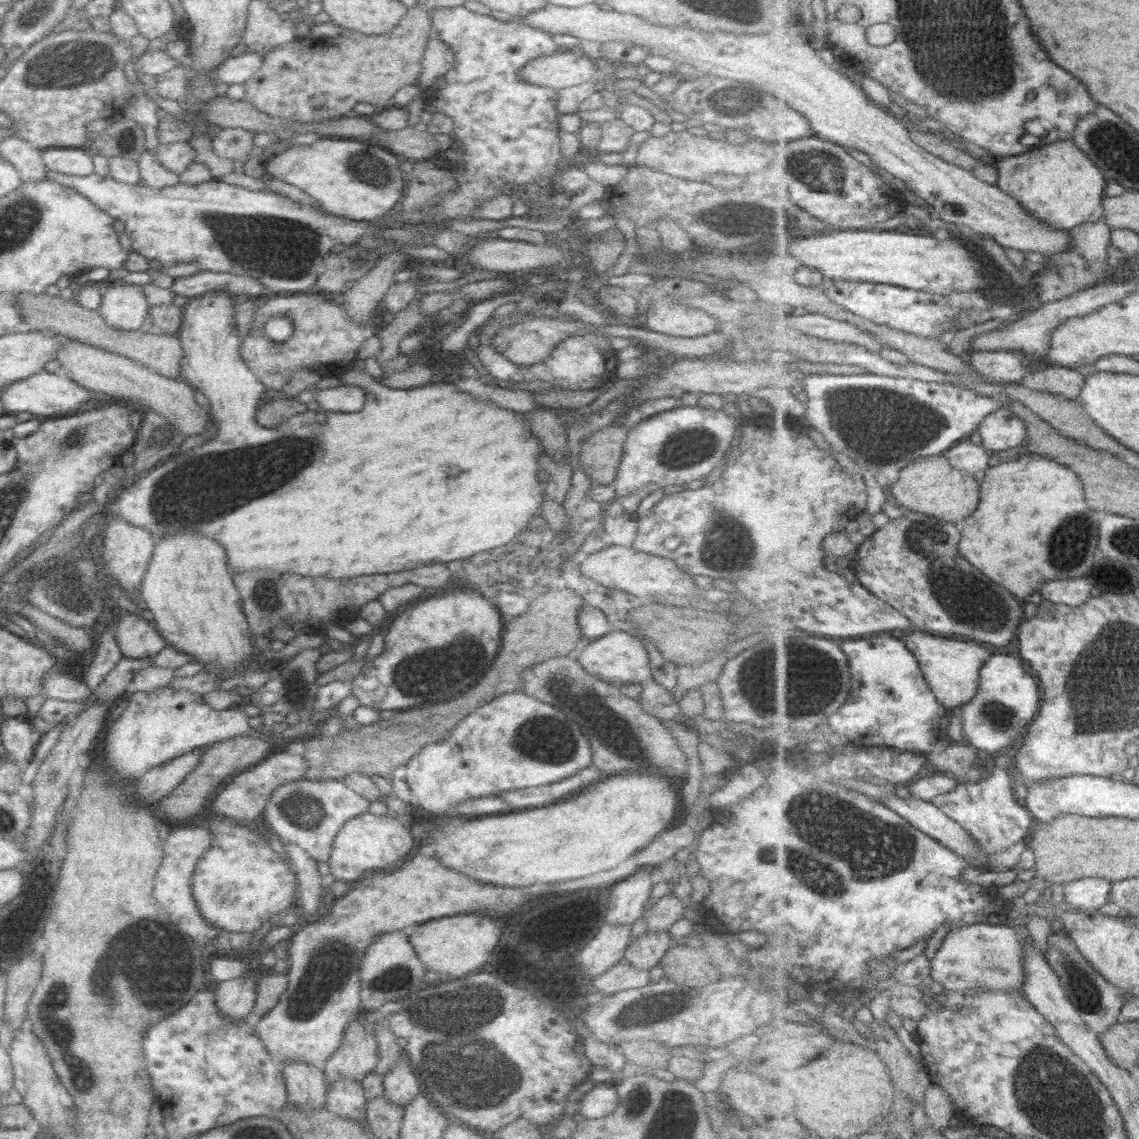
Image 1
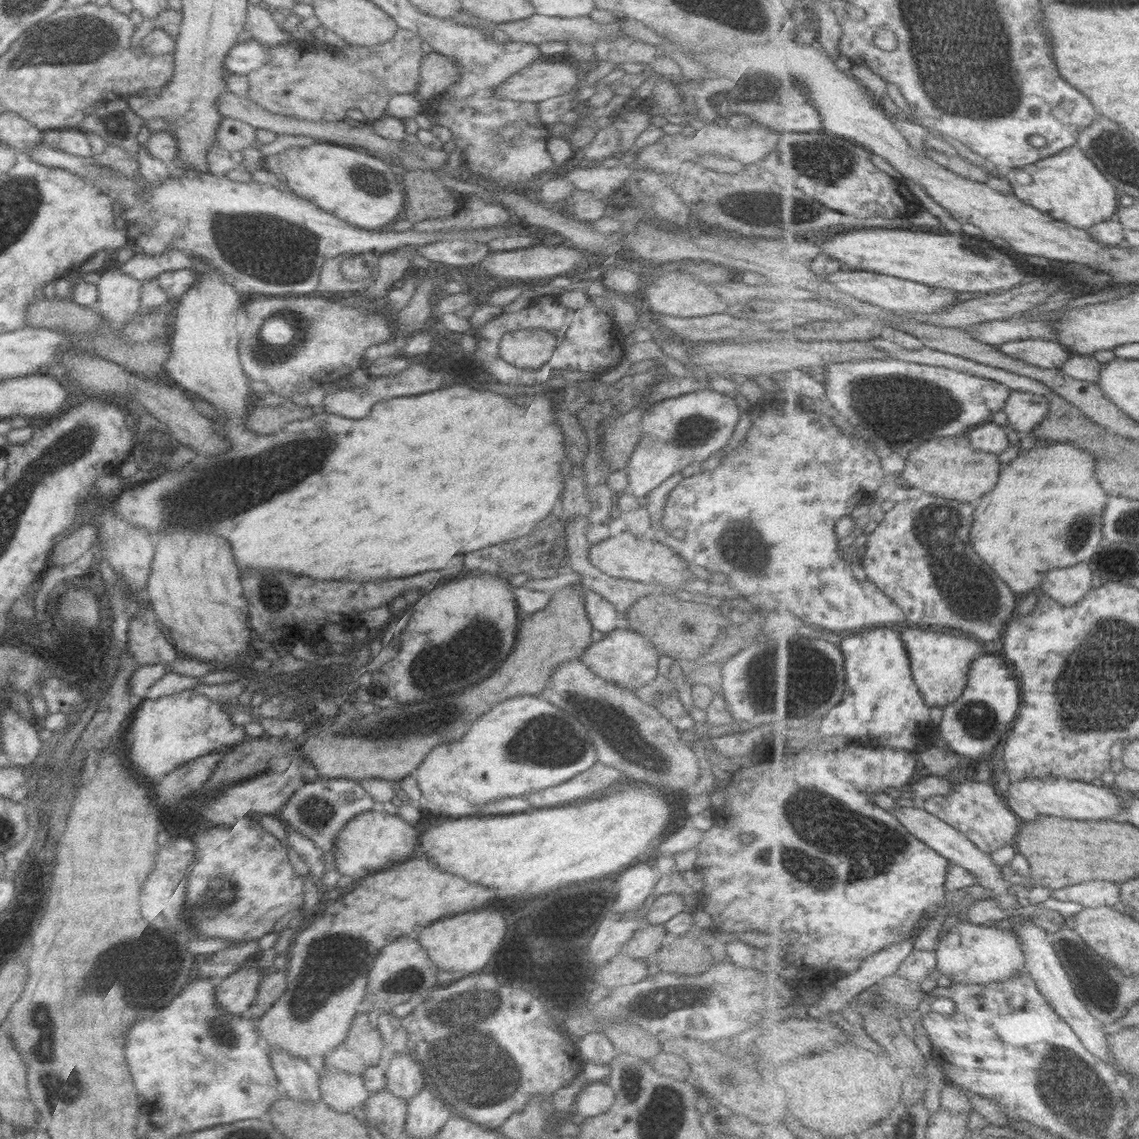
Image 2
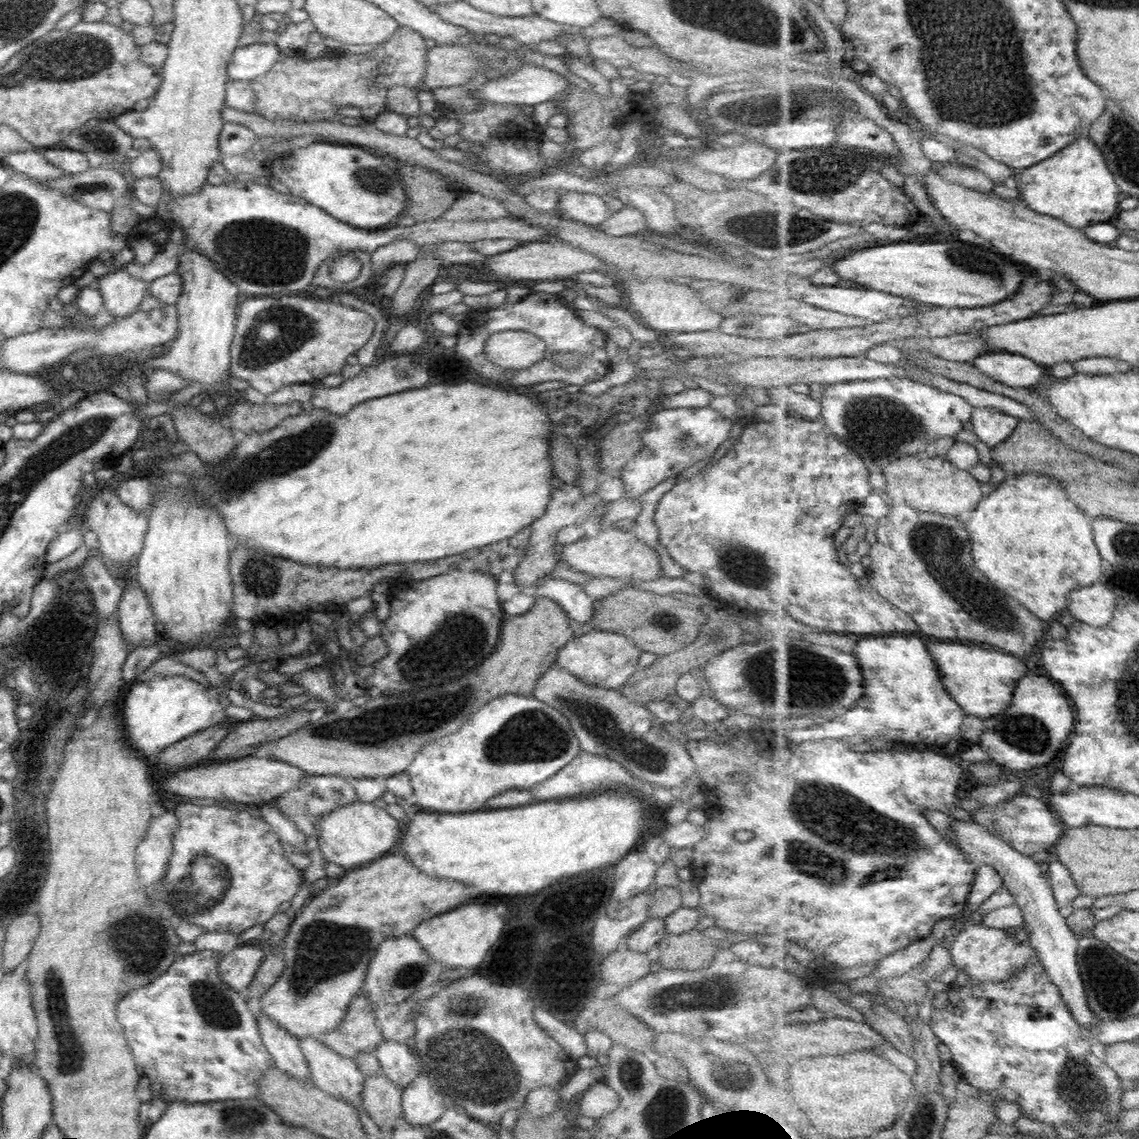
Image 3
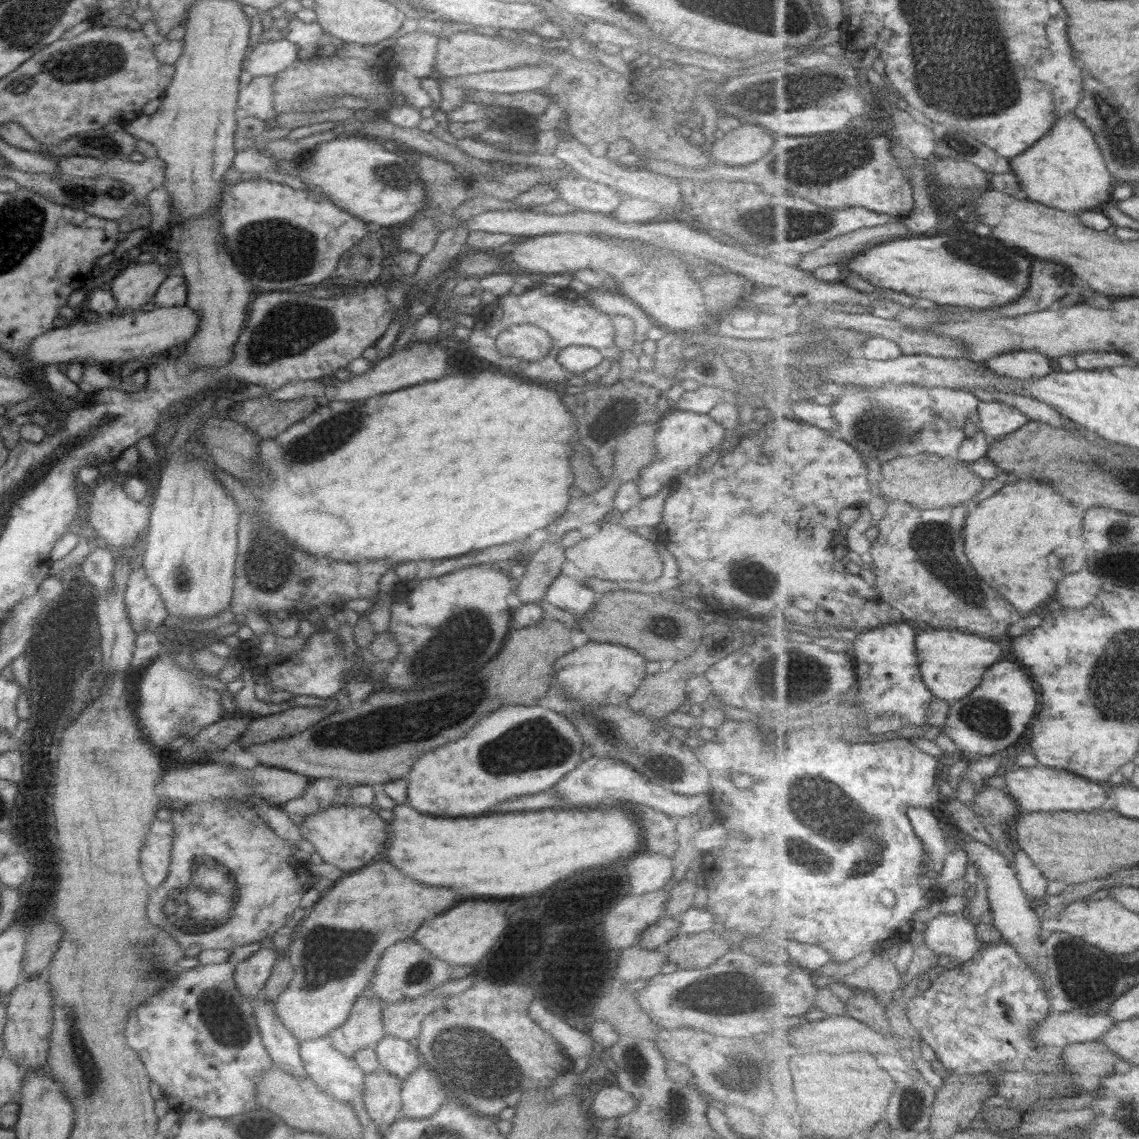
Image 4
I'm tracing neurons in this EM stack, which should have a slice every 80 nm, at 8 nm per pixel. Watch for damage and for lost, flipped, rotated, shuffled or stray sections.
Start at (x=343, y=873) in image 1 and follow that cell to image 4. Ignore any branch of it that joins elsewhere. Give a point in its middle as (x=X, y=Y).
(x=349, y=837)

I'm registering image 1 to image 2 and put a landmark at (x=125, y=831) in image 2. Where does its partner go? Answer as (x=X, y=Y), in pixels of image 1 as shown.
(x=125, y=816)

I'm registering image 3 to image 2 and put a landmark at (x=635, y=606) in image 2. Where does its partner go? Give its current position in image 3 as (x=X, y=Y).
(x=617, y=604)

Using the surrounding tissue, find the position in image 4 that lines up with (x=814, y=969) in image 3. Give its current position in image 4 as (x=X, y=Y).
(x=810, y=969)

